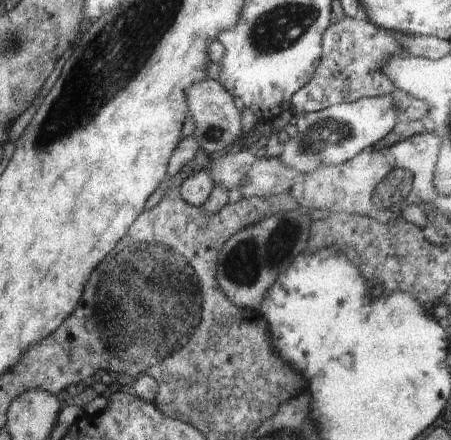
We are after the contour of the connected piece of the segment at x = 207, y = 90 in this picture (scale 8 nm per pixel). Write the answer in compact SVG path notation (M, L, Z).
M208 79L192 85L187 90L187 102L196 126L192 136L202 150L210 153L220 152L242 134L242 122L234 104L234 97L218 80Z

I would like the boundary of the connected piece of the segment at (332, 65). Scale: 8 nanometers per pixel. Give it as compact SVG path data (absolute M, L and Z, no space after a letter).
M367 16L356 19L344 17L338 24L331 24L324 34L324 62L320 63L320 74L304 85L304 90L296 94L293 108L300 113L311 113L340 103L352 103L362 97L379 97L398 91L396 82L389 79L384 70L389 61L400 57L403 48L396 34L377 27Z

